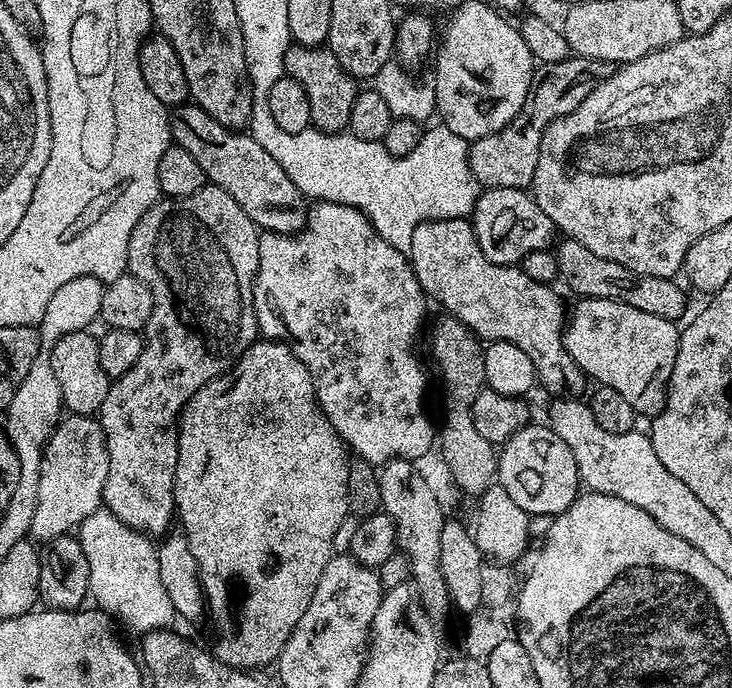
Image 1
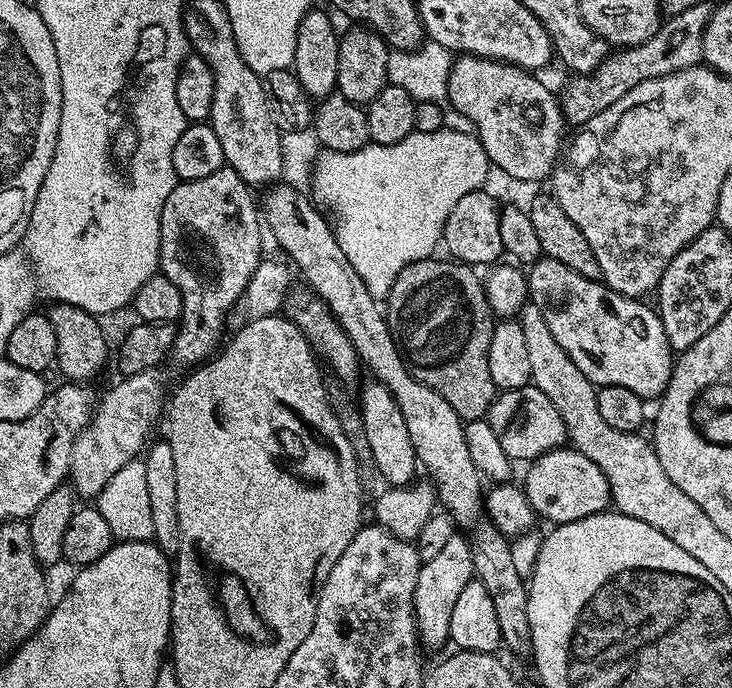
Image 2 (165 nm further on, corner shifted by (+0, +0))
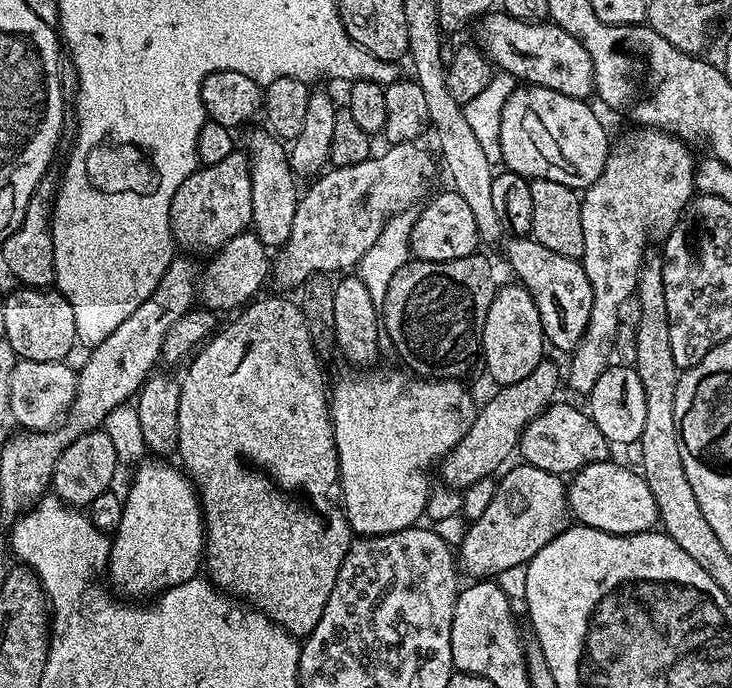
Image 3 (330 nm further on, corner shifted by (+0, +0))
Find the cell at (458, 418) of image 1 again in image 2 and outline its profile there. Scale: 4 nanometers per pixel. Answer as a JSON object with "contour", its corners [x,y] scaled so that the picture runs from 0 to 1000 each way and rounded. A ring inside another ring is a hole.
{"contour":[[[616,375],[596,376],[572,378],[542,398],[538,416],[527,432],[530,477],[536,481],[546,519],[571,555],[587,561],[587,567],[598,567],[598,573],[604,573],[604,578],[620,590],[630,610],[661,610],[667,592],[680,574],[678,557],[669,549],[667,519],[669,491],[678,471],[661,426],[661,408],[646,385],[630,384],[627,378]]]}

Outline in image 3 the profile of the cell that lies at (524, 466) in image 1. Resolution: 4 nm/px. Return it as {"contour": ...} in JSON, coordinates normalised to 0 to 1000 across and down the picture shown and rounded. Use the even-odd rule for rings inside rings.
{"contour":[[[832,666],[822,672],[811,672],[780,688],[773,703],[777,746],[786,754],[788,750],[792,754],[788,757],[799,767],[846,779],[892,772],[898,766],[902,749],[893,730],[893,718],[888,718],[888,706],[883,706],[873,685],[862,686],[855,676],[840,674],[839,669]]]}

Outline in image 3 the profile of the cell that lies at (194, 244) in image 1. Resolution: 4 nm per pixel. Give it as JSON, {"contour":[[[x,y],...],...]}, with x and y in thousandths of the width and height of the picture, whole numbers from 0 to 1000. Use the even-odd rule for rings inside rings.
{"contour":[[[324,218],[316,221],[303,235],[269,243],[268,249],[260,253],[260,259],[254,259],[249,270],[243,270],[232,299],[232,328],[236,350],[245,359],[247,355],[253,368],[294,368],[305,355],[314,352],[314,346],[340,336],[344,323],[343,246],[344,237],[339,233],[337,219]]]}

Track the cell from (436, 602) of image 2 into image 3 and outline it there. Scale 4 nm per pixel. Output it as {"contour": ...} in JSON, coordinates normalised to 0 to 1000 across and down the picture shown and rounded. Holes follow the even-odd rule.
{"contour":[[[714,672],[706,674],[706,680],[695,679],[682,693],[668,738],[658,747],[658,753],[638,763],[634,783],[626,792],[626,820],[633,836],[635,831],[637,836],[645,837],[639,840],[682,840],[686,828],[697,828],[697,823],[720,821],[721,815],[730,811],[730,805],[735,805],[735,799],[746,794],[746,788],[762,782],[762,776],[779,766],[772,699],[754,686],[735,683],[735,677]]]}

